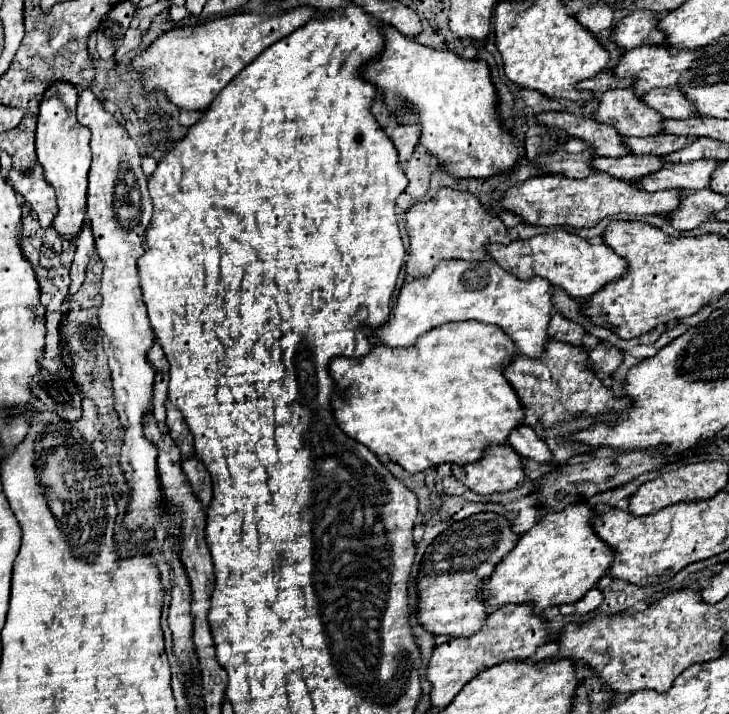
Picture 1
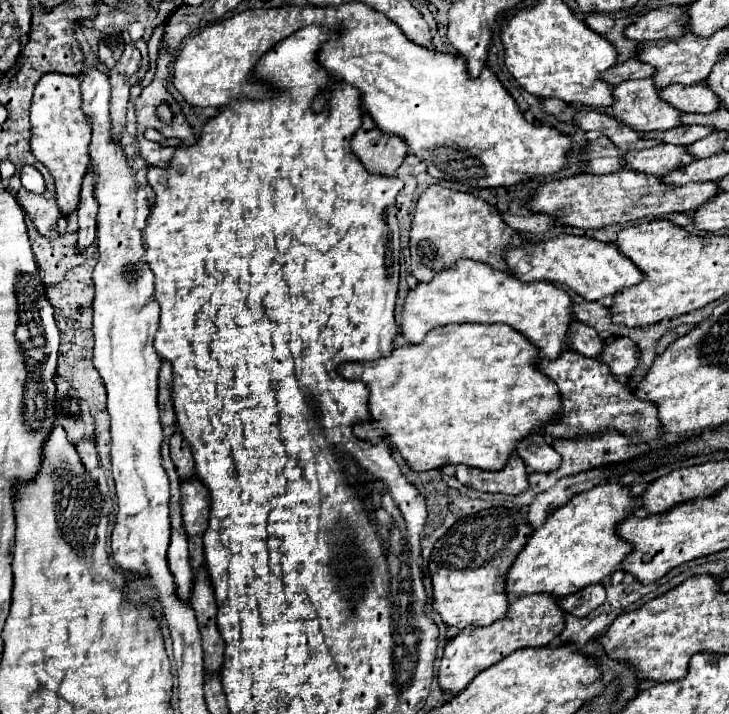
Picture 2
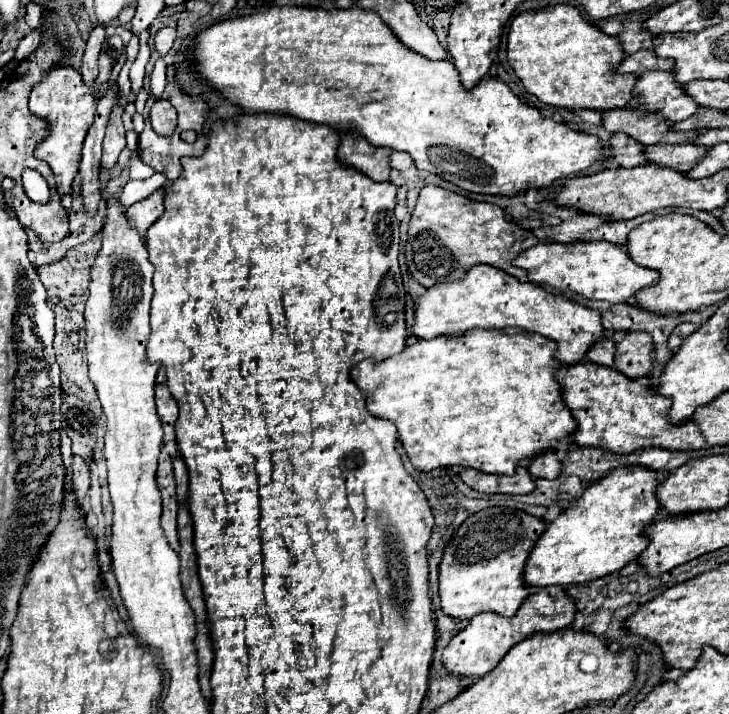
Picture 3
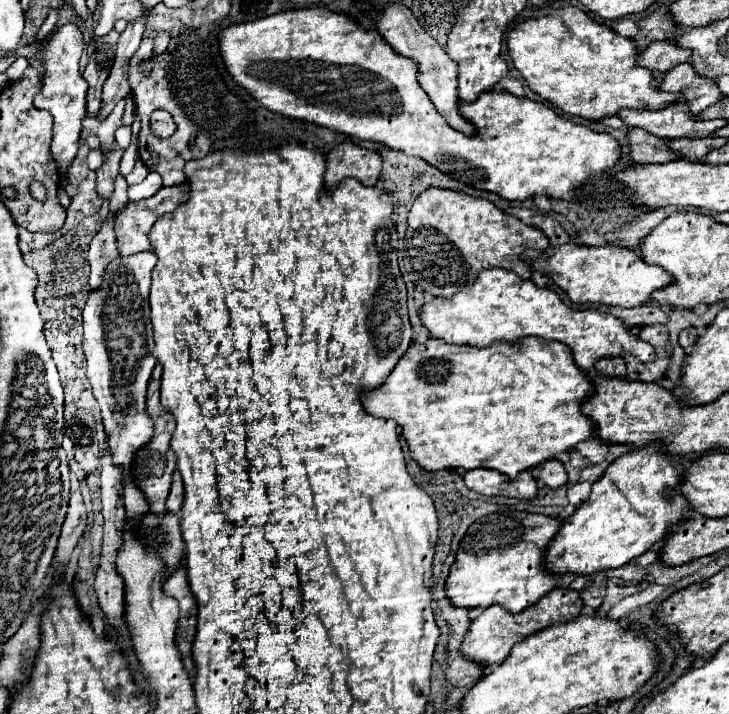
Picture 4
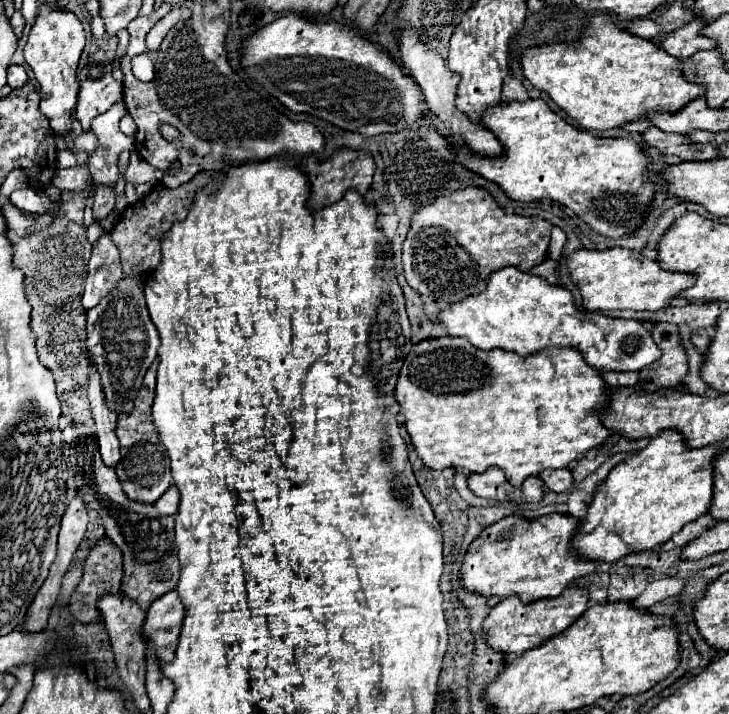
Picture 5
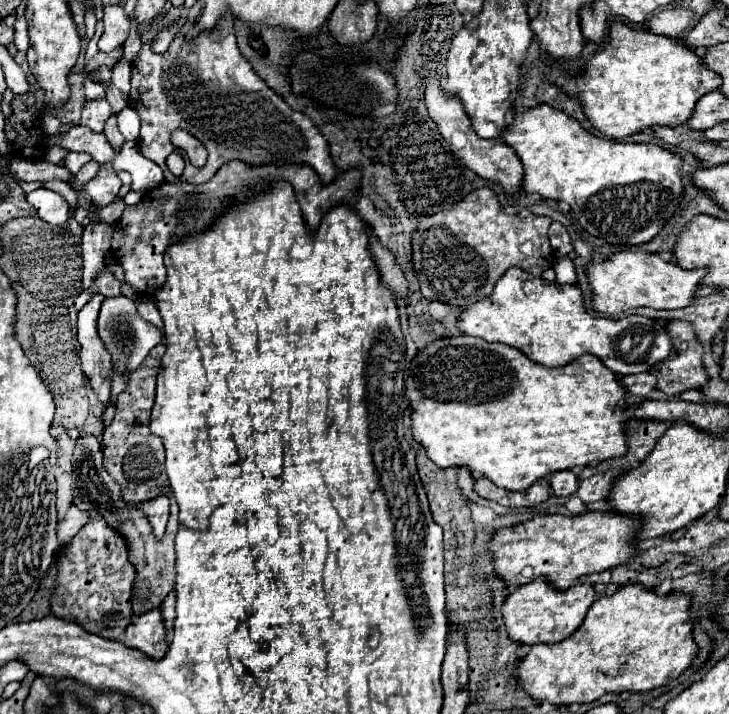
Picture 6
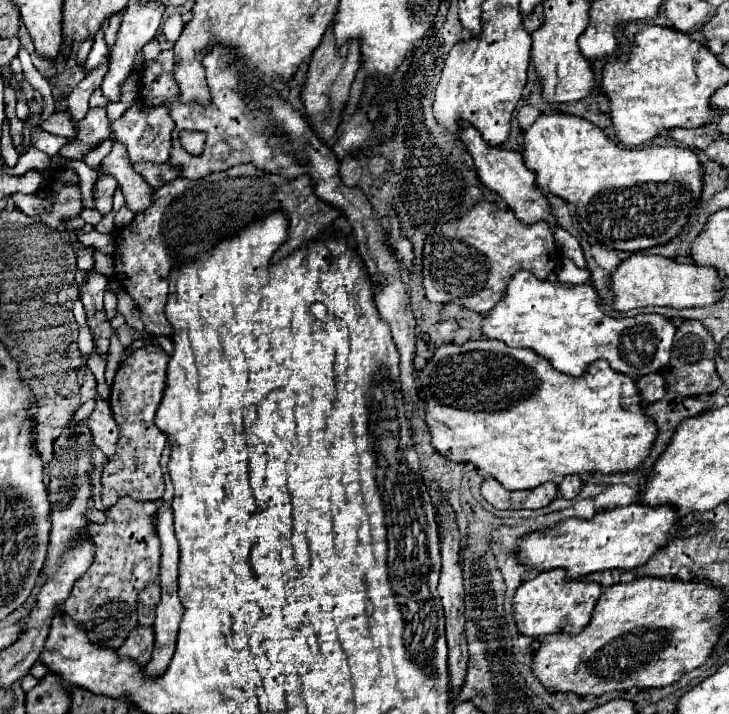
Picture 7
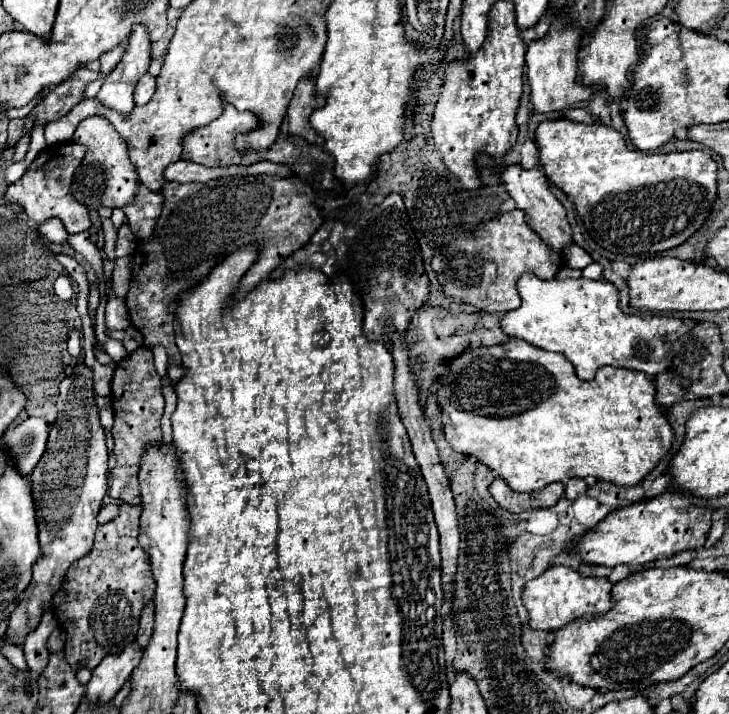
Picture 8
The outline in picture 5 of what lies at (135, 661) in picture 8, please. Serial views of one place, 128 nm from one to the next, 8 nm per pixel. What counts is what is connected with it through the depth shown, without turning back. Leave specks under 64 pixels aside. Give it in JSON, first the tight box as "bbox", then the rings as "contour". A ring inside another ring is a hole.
{"bbox":[142,590,184,662],"contour":[[[176,590],[160,596],[150,608],[142,626],[144,640],[152,640],[162,662],[172,662],[184,622],[184,604]]]}

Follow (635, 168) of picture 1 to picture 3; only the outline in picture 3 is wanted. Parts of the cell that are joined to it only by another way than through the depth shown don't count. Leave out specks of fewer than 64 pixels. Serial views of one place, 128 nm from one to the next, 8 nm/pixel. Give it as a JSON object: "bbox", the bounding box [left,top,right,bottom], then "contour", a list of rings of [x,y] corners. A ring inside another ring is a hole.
{"bbox":[644,142,708,174],"contour":[[[690,142],[676,144],[676,146],[658,144],[658,146],[644,148],[644,156],[646,156],[648,164],[666,166],[666,168],[672,168],[672,170],[684,172],[684,174],[690,168],[694,168],[704,158],[706,152],[708,152],[708,148],[700,148],[700,146],[694,146]]]}

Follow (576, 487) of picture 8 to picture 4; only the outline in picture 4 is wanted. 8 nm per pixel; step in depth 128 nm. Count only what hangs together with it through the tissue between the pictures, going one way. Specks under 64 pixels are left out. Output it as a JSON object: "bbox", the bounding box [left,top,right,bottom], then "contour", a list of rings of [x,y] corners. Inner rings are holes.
{"bbox":[532,458,568,488],"contour":[[[556,458],[546,460],[544,464],[536,466],[536,468],[532,470],[532,476],[534,476],[540,484],[550,486],[550,488],[560,488],[560,486],[564,486],[566,480],[568,480],[562,462],[556,460]]]}

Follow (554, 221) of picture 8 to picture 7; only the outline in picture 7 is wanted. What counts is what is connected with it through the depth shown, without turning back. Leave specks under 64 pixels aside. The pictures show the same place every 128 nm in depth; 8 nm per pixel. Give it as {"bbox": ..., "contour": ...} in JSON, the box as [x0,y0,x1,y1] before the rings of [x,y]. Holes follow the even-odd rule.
{"bbox":[460,122,556,228],"contour":[[[460,122],[460,140],[466,144],[470,156],[474,158],[474,168],[476,168],[476,174],[480,178],[480,182],[484,186],[488,186],[490,190],[498,192],[506,204],[510,206],[510,210],[524,222],[524,224],[534,224],[538,220],[546,220],[552,228],[556,226],[554,222],[554,216],[552,216],[552,210],[542,194],[540,188],[536,188],[534,180],[534,172],[526,168],[524,164],[524,158],[520,152],[516,150],[504,150],[504,148],[496,148],[496,146],[490,146],[482,140],[480,132],[476,132],[476,128],[472,128],[468,122]]]}

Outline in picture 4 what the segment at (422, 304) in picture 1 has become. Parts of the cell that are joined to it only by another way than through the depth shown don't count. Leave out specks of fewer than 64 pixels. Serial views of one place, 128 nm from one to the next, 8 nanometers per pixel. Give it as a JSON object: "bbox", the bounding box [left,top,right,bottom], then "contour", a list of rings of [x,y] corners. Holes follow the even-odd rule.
{"bbox":[420,268,656,372],"contour":[[[504,268],[482,270],[470,288],[462,288],[450,298],[432,298],[422,306],[420,320],[432,338],[440,338],[448,344],[484,348],[496,340],[516,342],[526,336],[558,340],[572,348],[574,362],[584,372],[592,370],[594,362],[604,356],[624,358],[626,354],[634,354],[642,362],[652,362],[656,358],[652,346],[640,342],[620,318],[598,310],[574,310],[566,306],[554,290],[540,288],[532,280],[522,280],[518,274]]]}

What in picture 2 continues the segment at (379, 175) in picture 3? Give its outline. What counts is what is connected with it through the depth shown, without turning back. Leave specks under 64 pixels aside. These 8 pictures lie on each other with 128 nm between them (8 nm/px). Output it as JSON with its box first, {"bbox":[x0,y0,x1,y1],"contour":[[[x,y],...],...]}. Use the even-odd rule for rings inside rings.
{"bbox":[352,112,408,176],"contour":[[[366,112],[362,118],[362,128],[352,138],[352,150],[364,168],[368,168],[368,172],[394,176],[408,154],[408,144],[400,136],[380,132],[380,128],[370,118],[372,116]]]}

